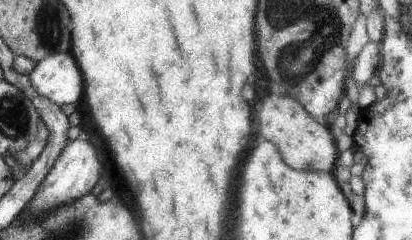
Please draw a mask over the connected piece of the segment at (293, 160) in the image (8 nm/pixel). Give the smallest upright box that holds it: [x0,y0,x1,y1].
[252,93,337,170]

